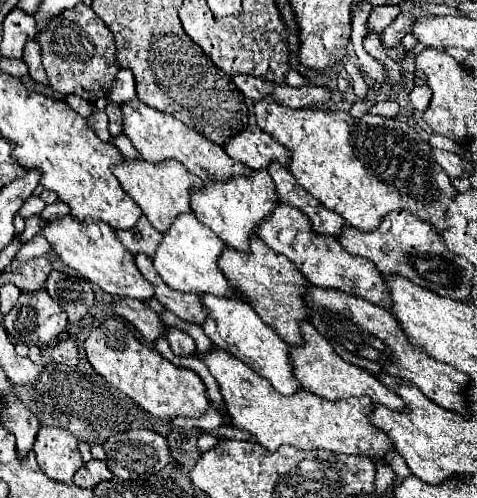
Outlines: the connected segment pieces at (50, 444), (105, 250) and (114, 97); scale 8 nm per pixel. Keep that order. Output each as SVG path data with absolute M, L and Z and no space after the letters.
M41 427L33 447L43 473L55 481L71 481L83 459L77 451L77 439L69 429Z
M65 215L61 221L55 221L53 225L43 225L41 229L43 237L53 245L53 251L59 255L59 259L81 273L83 279L99 285L105 293L119 295L119 297L133 297L139 301L145 301L153 297L153 285L139 273L133 261L133 253L129 253L121 241L115 237L113 229L105 223L95 221L77 221L73 215Z
M121 69L113 81L109 99L115 103L127 103L131 99L135 99L135 81L133 81L133 73L129 69Z

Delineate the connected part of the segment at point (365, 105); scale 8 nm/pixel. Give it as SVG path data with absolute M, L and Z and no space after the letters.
M357 99L357 101L353 103L353 107L349 109L349 113L351 113L353 117L363 117L363 115L371 109L371 105L375 105L375 101L371 101L371 99Z

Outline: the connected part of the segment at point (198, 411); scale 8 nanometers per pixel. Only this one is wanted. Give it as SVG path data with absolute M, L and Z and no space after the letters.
M109 317L101 327L93 329L83 347L93 369L153 417L167 419L205 415L209 399L201 377L191 369L169 363L151 347L145 347L121 317Z

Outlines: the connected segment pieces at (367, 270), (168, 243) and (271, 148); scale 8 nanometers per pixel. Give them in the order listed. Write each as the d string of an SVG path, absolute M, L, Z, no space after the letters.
M277 203L273 207L271 215L257 225L255 233L257 233L257 237L261 237L265 241L265 245L269 245L269 249L273 249L275 253L281 253L289 261L293 261L297 265L297 269L301 269L305 279L309 279L309 283L313 283L317 287L335 287L335 289L363 297L375 305L389 309L389 303L391 303L389 293L387 293L387 287L385 287L383 277L377 271L377 267L371 261L367 261L365 257L357 257L357 255L351 255L349 251L345 251L335 237L325 237L325 235L313 233L309 219L301 211L293 209L291 205Z
M187 211L177 215L171 227L163 233L161 245L157 245L157 251L153 255L153 265L155 265L155 271L171 289L177 289L183 293L195 293L195 295L213 293L219 297L233 297L235 291L229 287L227 279L217 267L221 249L223 249L223 241L215 237L215 233L209 231L203 223L199 223L191 211Z
M249 125L241 133L237 133L237 137L229 137L223 149L231 159L241 161L251 169L267 169L273 159L281 161L283 165L289 163L289 151L285 149L285 145L269 139L267 133L257 125Z

